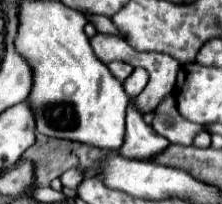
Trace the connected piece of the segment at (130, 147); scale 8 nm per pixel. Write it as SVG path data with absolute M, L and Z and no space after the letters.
M129 105L127 109L127 133L125 133L125 143L121 147L121 155L127 159L141 159L149 161L161 151L169 147L169 141L153 131L151 125L143 121L143 115Z

